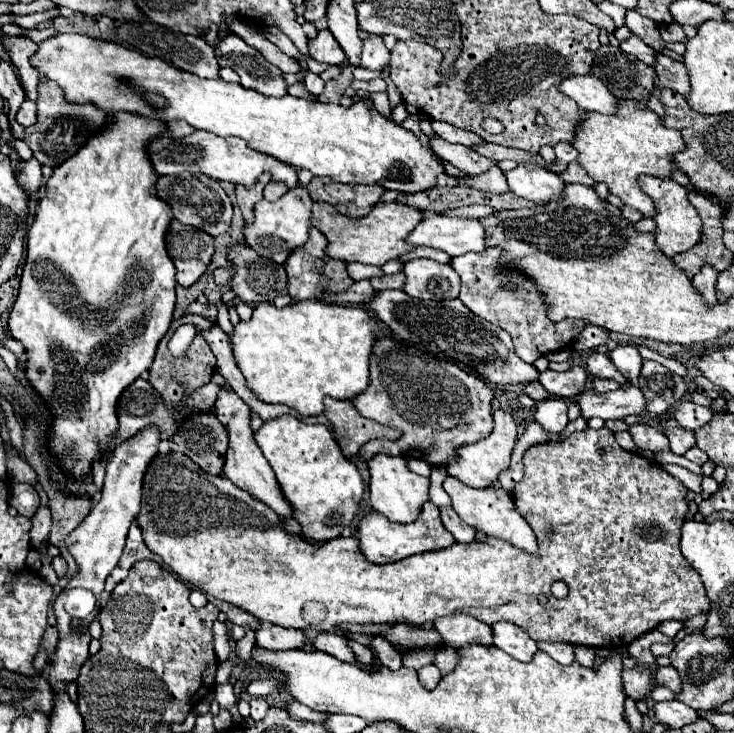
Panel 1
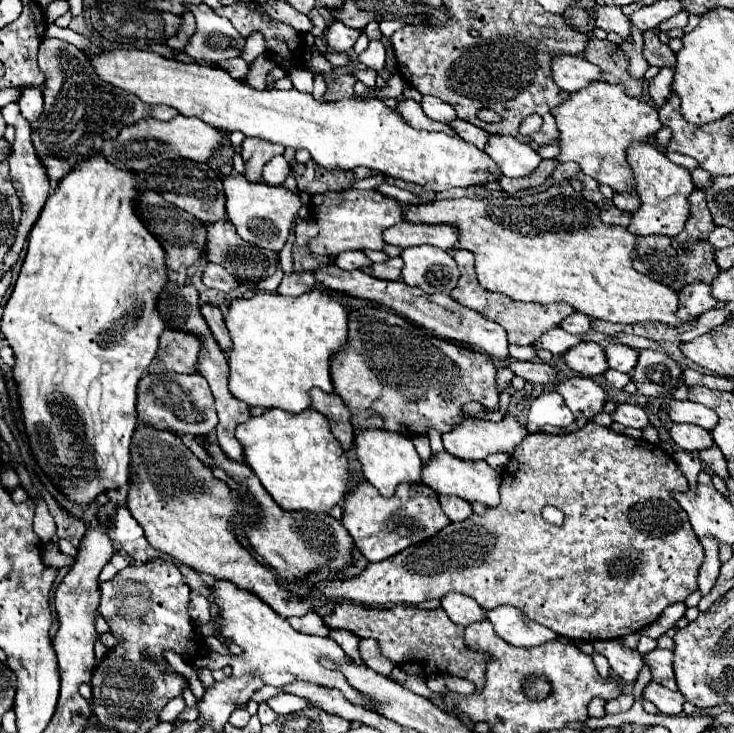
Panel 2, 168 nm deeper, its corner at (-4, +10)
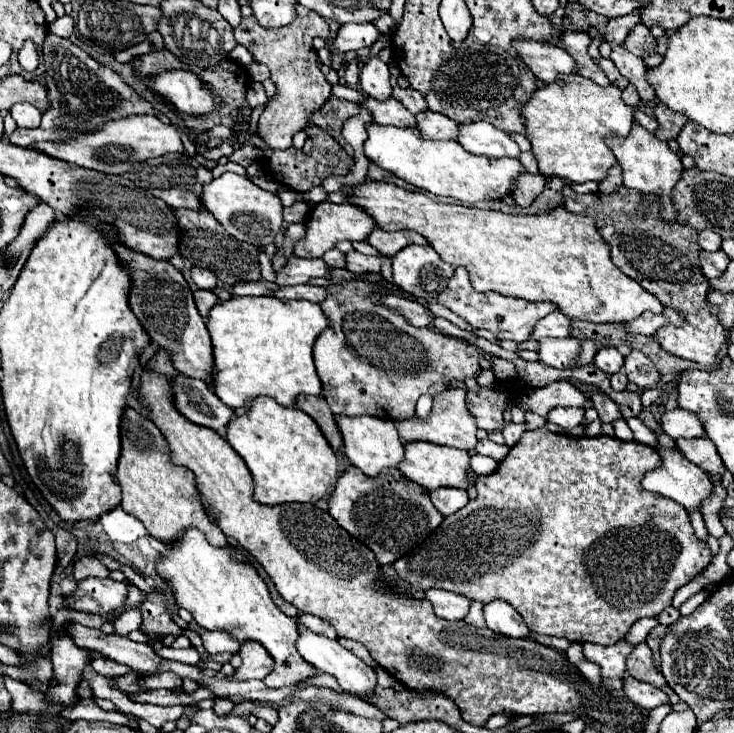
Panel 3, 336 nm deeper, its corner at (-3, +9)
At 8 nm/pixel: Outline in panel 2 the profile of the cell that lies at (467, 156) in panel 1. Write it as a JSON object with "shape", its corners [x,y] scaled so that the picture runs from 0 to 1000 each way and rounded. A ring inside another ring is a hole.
{"shape":[[[548,136],[545,142],[542,142],[542,156],[559,169],[559,172],[564,172],[567,177],[586,177],[586,180],[608,180],[610,186],[624,186],[610,169],[602,169],[602,166],[591,166],[591,164],[586,164],[578,153],[575,153],[575,147],[572,147],[572,142],[569,139],[564,139],[564,136]]]}

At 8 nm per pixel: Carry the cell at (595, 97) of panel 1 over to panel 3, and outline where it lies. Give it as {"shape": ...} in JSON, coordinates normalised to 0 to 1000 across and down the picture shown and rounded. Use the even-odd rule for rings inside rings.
{"shape":[[[707,53],[699,59],[699,64],[710,83],[740,113],[762,111],[764,102],[775,102],[783,94],[781,78],[775,78],[775,72],[770,72],[770,67],[756,59]]]}

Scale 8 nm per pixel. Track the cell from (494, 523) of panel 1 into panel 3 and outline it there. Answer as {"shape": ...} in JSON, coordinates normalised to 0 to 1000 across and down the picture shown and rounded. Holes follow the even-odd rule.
{"shape":[[[568,602],[568,604],[549,604],[552,607],[552,623],[544,634],[544,643],[557,651],[560,656],[576,662],[582,670],[590,670],[595,664],[623,664],[636,667],[636,640],[639,640],[639,618],[617,610],[601,610],[590,607],[584,602]]]}

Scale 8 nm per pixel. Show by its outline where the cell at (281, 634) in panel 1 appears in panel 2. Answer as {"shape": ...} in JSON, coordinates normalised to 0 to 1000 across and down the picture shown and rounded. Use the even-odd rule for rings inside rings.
{"shape":[[[422,835],[411,843],[392,843],[392,851],[411,865],[428,865],[428,868],[444,868],[450,859],[447,854],[441,854],[439,843],[431,835]]]}

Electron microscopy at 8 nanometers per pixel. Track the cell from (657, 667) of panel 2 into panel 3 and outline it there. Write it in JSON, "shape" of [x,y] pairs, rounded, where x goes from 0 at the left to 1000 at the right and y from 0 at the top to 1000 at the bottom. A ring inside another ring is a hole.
{"shape":[[[871,877],[862,883],[860,896],[854,899],[854,918],[871,929],[879,929],[879,932],[887,932],[887,935],[895,935],[898,940],[903,940],[911,948],[914,959],[925,956],[925,951],[917,945],[917,940],[911,940],[903,918],[898,918],[890,910],[890,891],[881,883],[881,877]]]}

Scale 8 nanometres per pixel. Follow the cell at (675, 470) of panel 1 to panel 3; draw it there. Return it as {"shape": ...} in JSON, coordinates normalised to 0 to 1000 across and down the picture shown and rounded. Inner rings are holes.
{"shape":[[[901,607],[892,610],[898,623],[901,623],[901,634],[895,640],[887,640],[873,662],[881,667],[881,670],[890,670],[890,673],[901,673],[917,683],[922,683],[925,689],[931,689],[933,694],[944,694],[944,692],[955,692],[955,683],[963,681],[971,670],[971,659],[969,653],[963,651],[963,645],[958,640],[952,640],[950,634],[944,634],[922,610],[914,610],[914,613],[906,613]]]}

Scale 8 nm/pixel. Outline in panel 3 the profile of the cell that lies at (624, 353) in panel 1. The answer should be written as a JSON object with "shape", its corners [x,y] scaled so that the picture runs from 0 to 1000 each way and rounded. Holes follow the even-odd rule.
{"shape":[[[819,473],[808,490],[808,498],[816,501],[822,509],[835,512],[835,509],[846,506],[849,484],[843,484],[843,479],[838,473]]]}

